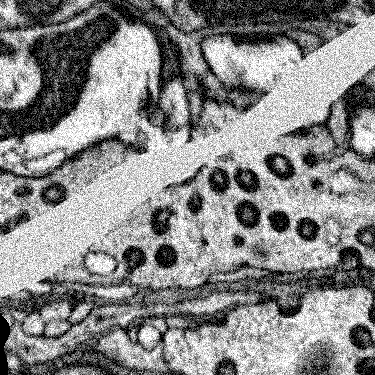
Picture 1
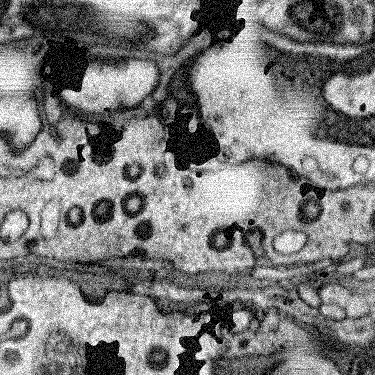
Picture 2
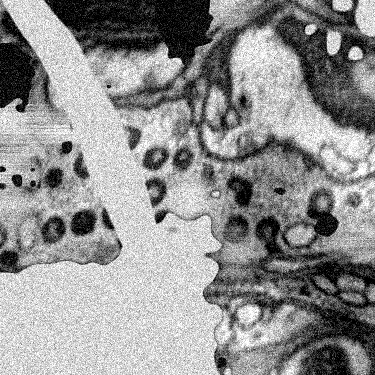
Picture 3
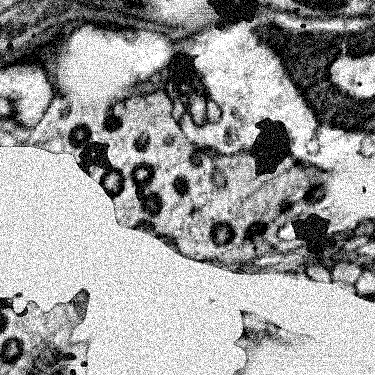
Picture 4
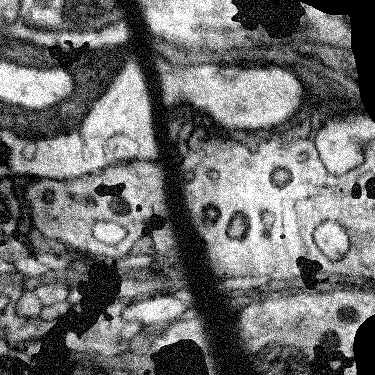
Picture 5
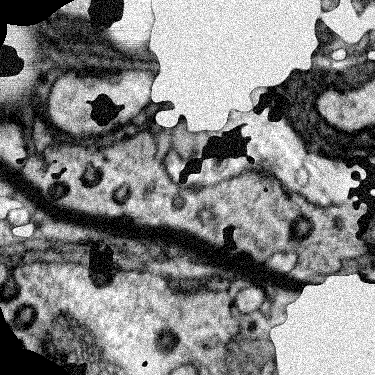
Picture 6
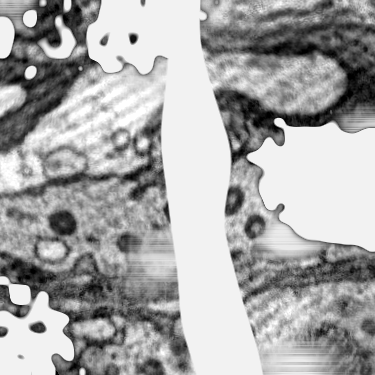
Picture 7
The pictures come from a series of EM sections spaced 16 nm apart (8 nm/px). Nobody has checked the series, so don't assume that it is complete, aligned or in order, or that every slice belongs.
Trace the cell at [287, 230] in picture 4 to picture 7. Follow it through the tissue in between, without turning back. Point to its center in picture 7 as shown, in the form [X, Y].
[50, 250]

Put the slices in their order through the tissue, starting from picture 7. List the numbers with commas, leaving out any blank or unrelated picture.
7, 5, 4, 6, 2, 3, 1

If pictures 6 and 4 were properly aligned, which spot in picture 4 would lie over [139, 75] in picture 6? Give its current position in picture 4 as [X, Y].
[153, 38]

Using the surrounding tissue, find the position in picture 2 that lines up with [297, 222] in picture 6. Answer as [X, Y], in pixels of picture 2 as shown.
[306, 204]

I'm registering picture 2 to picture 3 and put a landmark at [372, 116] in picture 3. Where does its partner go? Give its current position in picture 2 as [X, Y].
[349, 130]

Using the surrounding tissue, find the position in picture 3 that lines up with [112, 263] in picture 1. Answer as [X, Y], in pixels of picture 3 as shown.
[288, 235]

